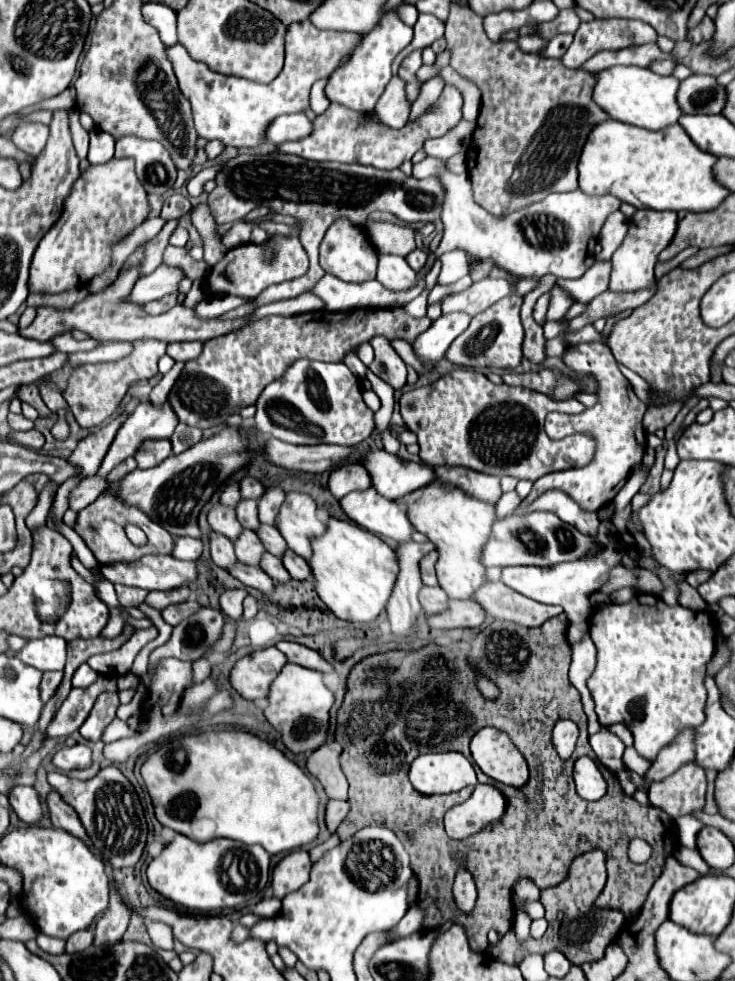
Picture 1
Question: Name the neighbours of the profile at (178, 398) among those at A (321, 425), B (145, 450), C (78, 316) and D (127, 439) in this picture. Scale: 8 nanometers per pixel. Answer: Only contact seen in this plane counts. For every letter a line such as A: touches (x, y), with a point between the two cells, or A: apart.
A: touches (291, 365)
B: apart
C: touches (228, 333)
D: touches (172, 410)

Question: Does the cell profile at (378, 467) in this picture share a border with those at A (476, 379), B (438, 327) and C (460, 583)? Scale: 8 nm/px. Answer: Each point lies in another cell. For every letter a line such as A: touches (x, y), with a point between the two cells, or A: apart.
A: touches (427, 464)
B: apart
C: touches (416, 489)

